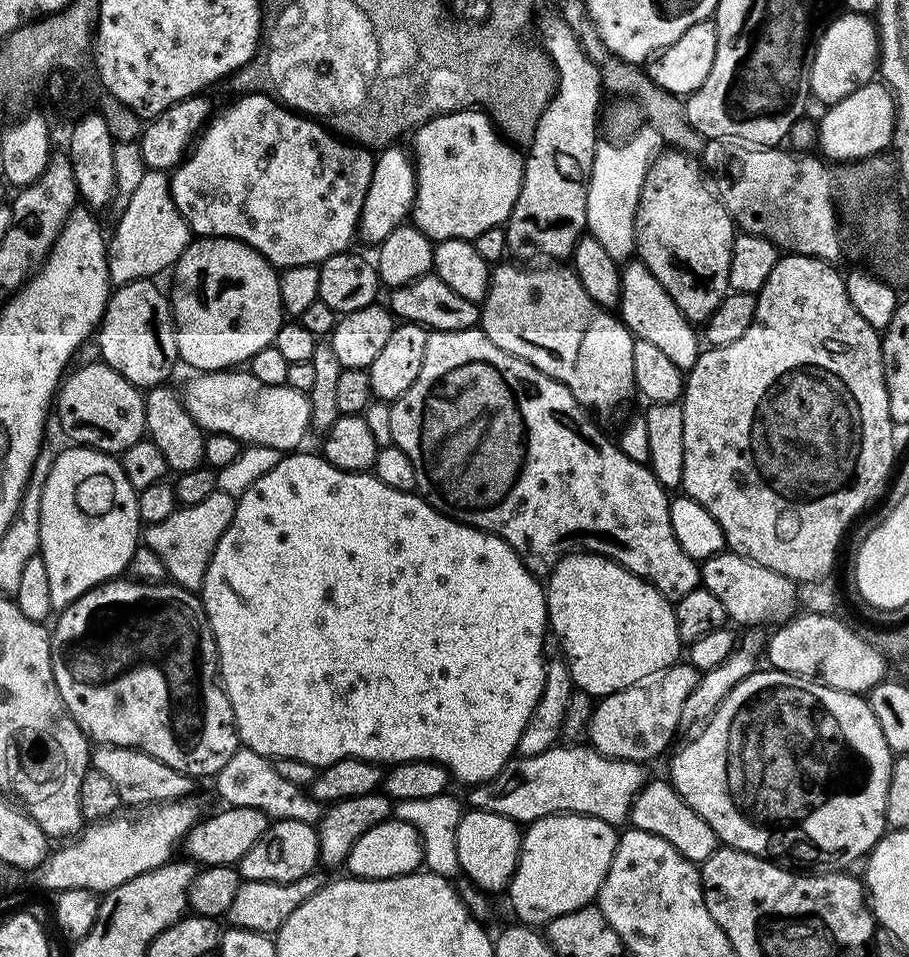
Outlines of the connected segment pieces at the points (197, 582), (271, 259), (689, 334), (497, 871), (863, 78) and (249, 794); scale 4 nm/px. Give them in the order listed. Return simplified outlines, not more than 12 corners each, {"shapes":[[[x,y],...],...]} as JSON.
{"shapes":[[[217,490],[143,529],[171,583],[203,585],[234,518]],[[271,95],[170,183],[200,238],[280,270],[358,236],[373,153]],[[639,262],[620,273],[618,315],[688,373],[702,340]],[[468,810],[458,822],[460,871],[489,894],[516,873],[521,825]],[[837,15],[812,53],[811,95],[837,104],[878,72],[880,35]],[[240,747],[216,775],[229,807],[315,825],[323,805]]]}

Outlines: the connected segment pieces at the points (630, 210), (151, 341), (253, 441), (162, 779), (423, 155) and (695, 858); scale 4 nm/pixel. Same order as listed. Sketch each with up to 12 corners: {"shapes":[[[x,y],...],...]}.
{"shapes":[[[647,126],[596,145],[586,194],[610,258],[633,255],[636,211],[662,141]],[[151,279],[119,285],[100,319],[100,356],[159,388],[178,364],[176,321]],[[201,372],[182,406],[205,433],[299,449],[309,393]],[[101,744],[90,764],[128,806],[193,795],[193,777],[136,748]],[[483,110],[411,137],[429,240],[507,225],[524,156]],[[649,779],[630,824],[697,866],[714,830],[667,779]]]}

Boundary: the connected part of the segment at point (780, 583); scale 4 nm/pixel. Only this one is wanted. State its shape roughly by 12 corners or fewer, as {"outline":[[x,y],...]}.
{"outline":[[725,550],[700,582],[733,625],[797,615],[798,584]]}

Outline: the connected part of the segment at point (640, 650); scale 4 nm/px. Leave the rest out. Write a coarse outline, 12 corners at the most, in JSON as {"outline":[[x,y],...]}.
{"outline":[[597,552],[546,577],[573,685],[603,698],[681,659],[668,597]]}

